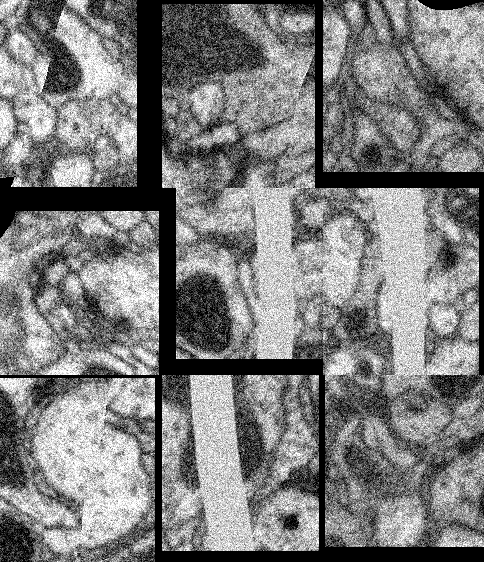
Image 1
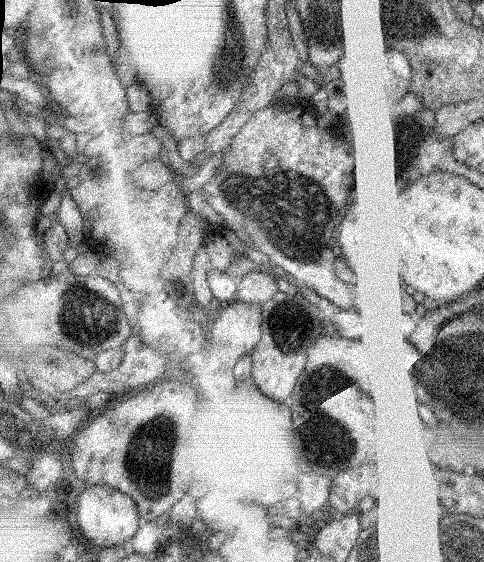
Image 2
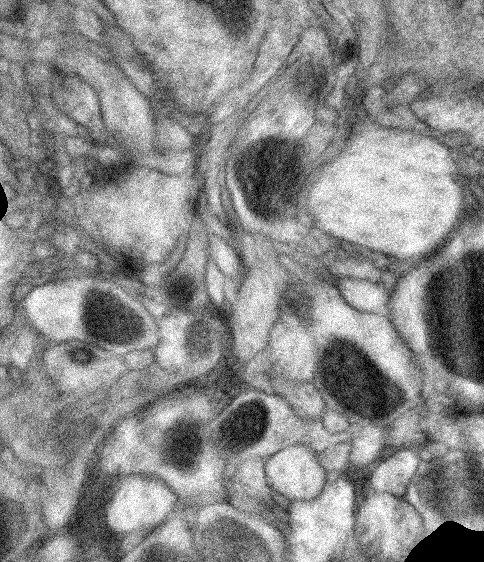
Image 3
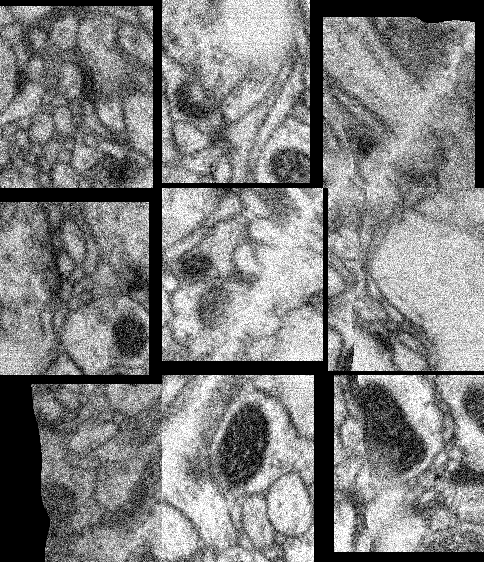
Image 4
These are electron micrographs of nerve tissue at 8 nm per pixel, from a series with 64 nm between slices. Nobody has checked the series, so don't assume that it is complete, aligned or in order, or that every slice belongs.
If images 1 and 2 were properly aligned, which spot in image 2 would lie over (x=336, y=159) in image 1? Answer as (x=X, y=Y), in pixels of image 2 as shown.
(x=13, y=108)

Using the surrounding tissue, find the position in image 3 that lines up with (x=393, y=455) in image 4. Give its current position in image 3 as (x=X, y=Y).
(x=371, y=401)

